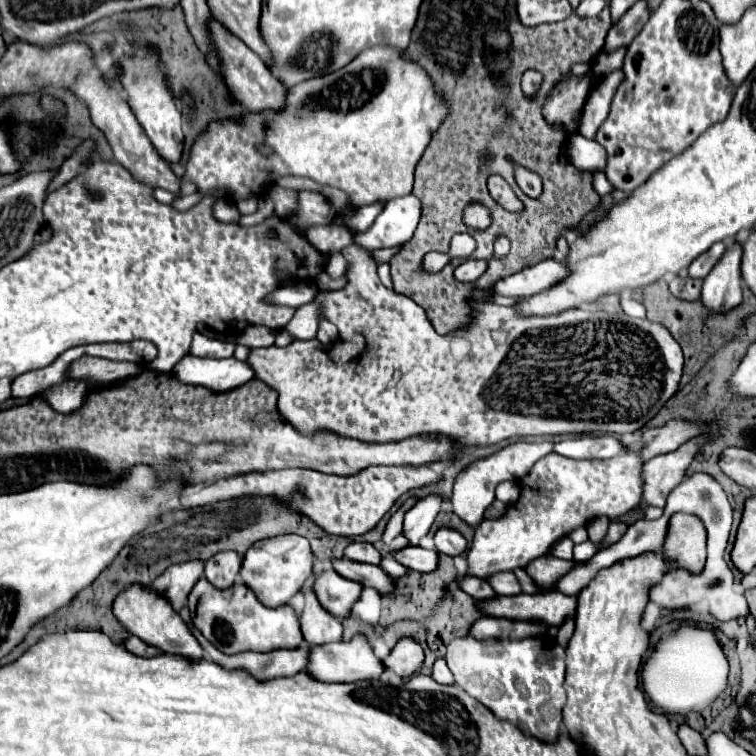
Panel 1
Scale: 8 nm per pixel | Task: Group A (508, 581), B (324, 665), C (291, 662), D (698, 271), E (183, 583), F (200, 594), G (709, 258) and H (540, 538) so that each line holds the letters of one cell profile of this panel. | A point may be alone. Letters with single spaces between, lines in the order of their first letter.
A
B
C
D G
E
F
H

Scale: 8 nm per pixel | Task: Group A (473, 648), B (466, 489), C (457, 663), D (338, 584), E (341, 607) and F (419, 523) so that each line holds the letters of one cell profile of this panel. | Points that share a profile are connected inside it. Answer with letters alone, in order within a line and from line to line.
A C
B
D E
F

